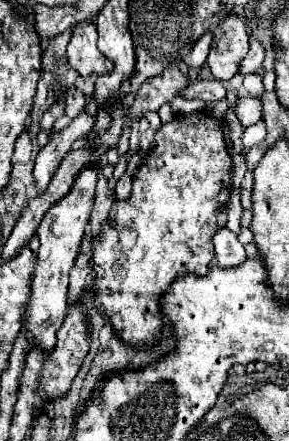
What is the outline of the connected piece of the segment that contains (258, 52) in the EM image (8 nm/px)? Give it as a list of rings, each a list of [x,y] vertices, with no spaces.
[[[253,37],[253,39],[251,39],[251,49],[249,49],[249,53],[247,53],[245,61],[241,63],[241,73],[243,73],[243,75],[253,73],[255,69],[259,69],[259,67],[261,67],[263,59],[265,59],[265,47],[261,45],[261,41],[259,41],[259,39],[255,39],[255,37]]]

